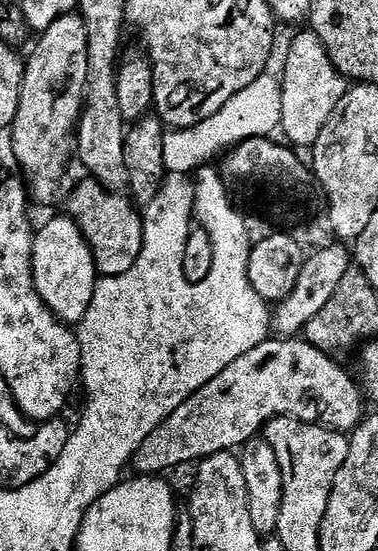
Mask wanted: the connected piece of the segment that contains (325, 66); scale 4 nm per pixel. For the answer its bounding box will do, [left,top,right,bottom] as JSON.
[280,30,348,149]

